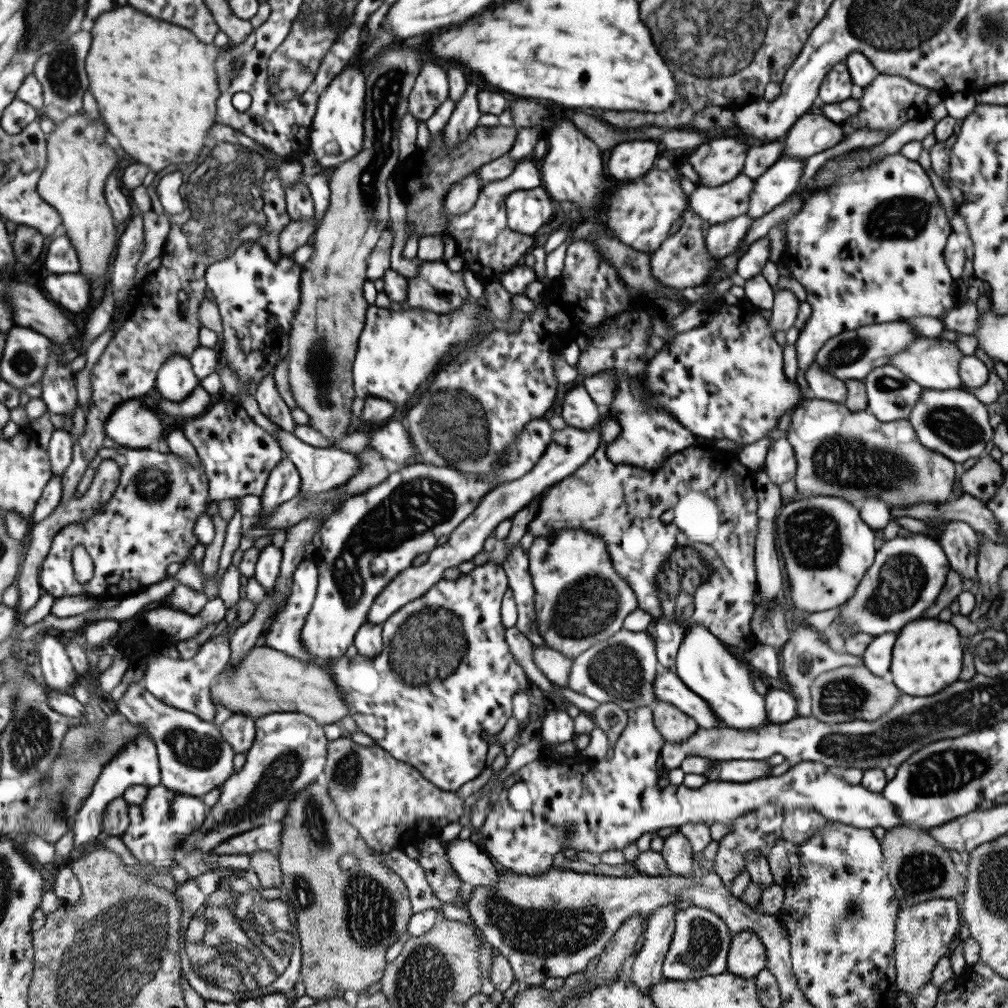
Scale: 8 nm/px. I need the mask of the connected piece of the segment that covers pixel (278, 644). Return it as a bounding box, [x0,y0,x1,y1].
[261,558,530,791]

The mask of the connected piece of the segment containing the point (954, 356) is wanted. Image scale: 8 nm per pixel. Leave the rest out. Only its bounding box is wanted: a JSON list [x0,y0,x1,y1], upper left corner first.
[888,337,963,390]

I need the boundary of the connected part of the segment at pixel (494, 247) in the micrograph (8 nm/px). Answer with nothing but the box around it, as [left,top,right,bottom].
[445,157,541,281]

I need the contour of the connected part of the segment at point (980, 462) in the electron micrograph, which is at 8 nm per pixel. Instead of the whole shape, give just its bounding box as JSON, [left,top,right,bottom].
[959,454,1004,502]

